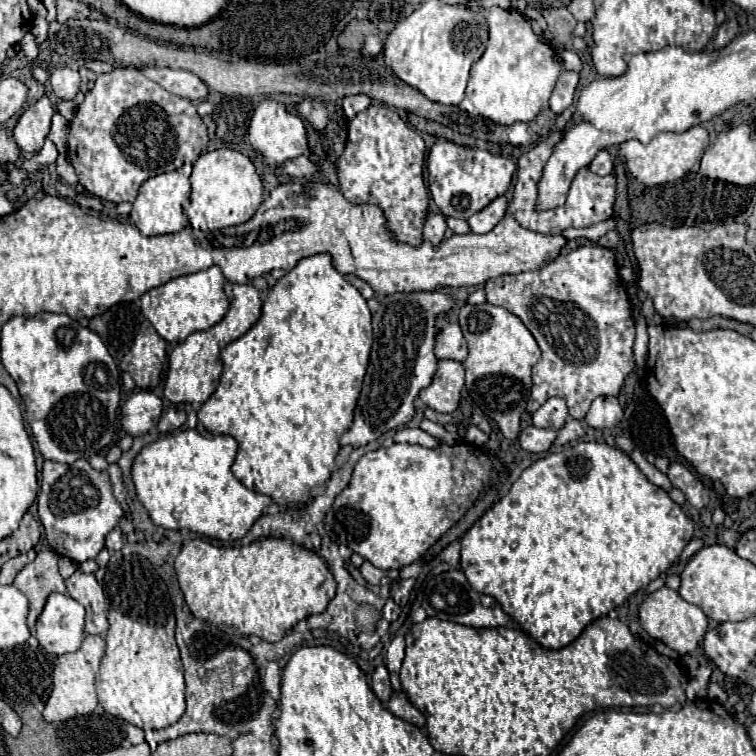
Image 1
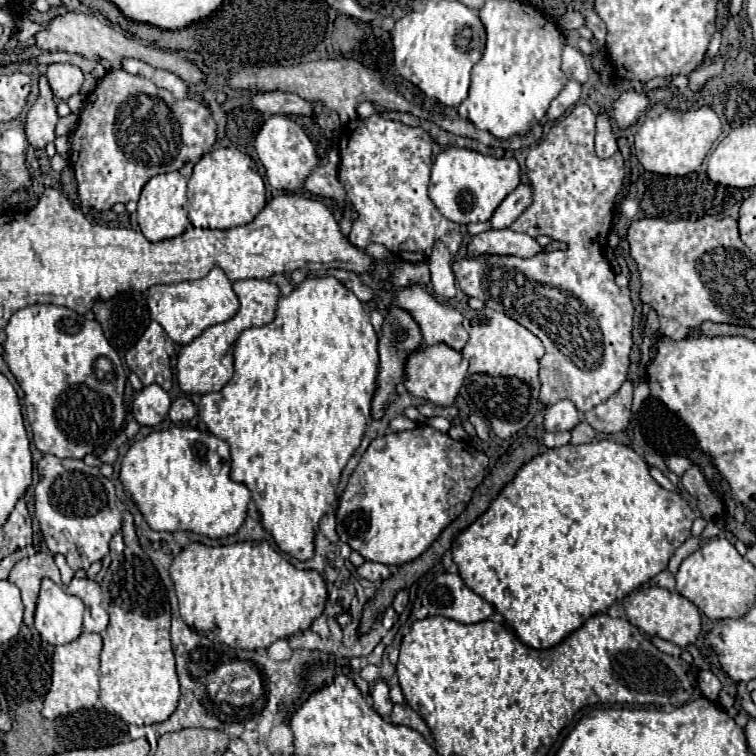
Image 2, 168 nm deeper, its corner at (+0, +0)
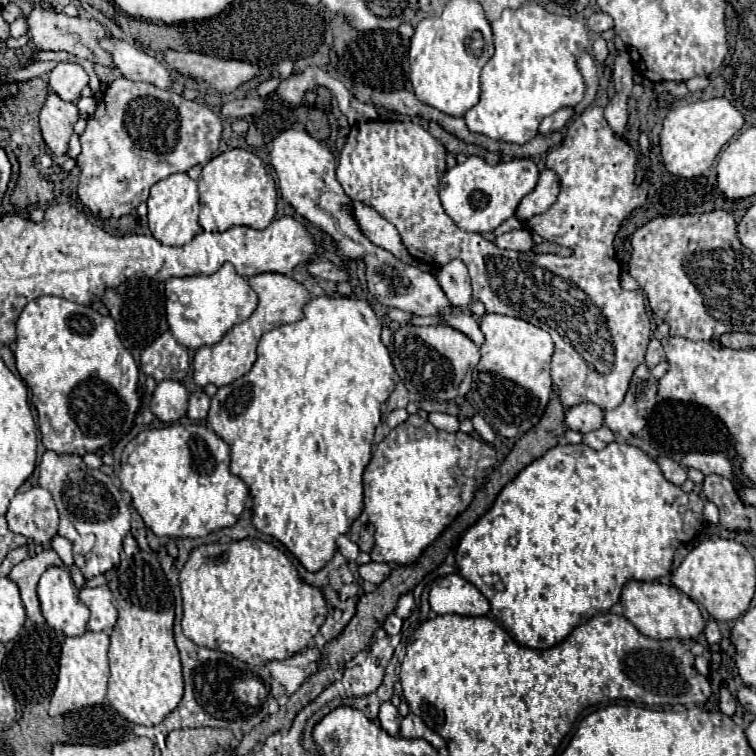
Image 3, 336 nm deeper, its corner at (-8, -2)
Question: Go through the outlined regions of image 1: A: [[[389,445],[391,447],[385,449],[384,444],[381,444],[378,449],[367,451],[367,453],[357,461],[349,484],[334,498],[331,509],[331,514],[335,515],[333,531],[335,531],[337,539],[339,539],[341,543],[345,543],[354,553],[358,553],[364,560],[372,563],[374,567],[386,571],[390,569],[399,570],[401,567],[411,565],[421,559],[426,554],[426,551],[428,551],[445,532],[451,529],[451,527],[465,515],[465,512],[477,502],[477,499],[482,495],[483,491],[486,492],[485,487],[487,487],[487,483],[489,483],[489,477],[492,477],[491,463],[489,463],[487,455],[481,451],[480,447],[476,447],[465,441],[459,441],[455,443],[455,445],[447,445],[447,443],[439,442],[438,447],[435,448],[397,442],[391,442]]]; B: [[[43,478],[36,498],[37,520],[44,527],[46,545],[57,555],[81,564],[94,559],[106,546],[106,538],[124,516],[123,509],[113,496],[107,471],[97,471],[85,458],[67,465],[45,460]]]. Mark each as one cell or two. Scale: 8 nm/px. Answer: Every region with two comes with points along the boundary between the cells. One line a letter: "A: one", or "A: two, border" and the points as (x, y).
A: one
B: one

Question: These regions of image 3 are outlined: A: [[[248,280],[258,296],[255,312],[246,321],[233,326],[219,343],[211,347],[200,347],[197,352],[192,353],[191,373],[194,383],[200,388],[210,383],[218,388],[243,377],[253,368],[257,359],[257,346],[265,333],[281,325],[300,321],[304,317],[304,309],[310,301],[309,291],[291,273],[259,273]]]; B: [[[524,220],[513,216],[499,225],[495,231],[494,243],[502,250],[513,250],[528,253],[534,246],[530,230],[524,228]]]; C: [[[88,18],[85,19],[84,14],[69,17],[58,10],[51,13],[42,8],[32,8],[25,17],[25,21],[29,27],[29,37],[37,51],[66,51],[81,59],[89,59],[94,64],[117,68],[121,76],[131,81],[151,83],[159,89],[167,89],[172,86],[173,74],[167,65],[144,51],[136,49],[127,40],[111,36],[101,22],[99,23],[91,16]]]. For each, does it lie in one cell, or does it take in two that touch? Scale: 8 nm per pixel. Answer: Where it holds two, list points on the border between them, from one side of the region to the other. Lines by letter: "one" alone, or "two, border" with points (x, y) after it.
A: one
B: two, border (524, 228), (509, 230), (496, 236)
C: two, border (110, 35), (103, 36), (98, 42), (111, 58), (114, 67)

